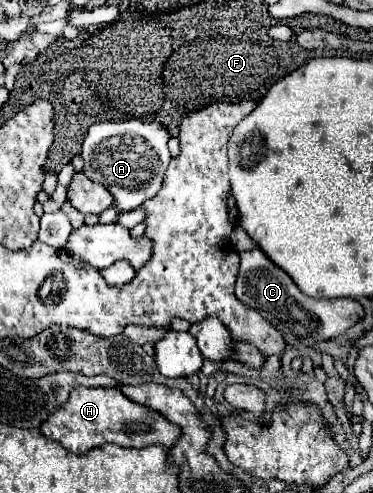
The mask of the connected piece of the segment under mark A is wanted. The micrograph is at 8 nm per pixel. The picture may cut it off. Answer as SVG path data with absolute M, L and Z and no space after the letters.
M124 120L94 124L82 144L82 172L96 182L104 182L102 186L114 196L120 212L134 210L162 186L164 170L172 158L168 152L168 138L168 130L158 122L144 124L140 120Z

